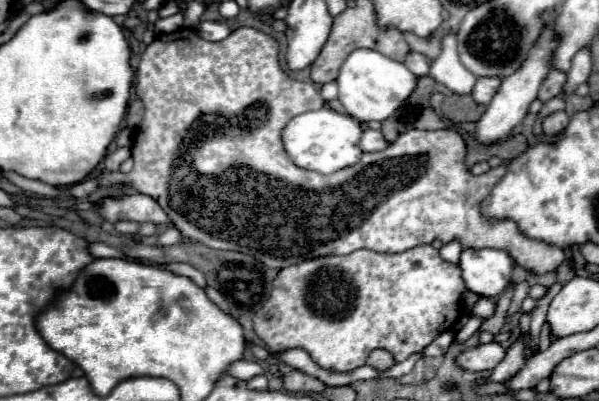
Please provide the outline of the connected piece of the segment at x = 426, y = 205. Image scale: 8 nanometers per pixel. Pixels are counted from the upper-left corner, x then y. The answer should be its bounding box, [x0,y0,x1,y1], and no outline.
[98,27,564,273]

